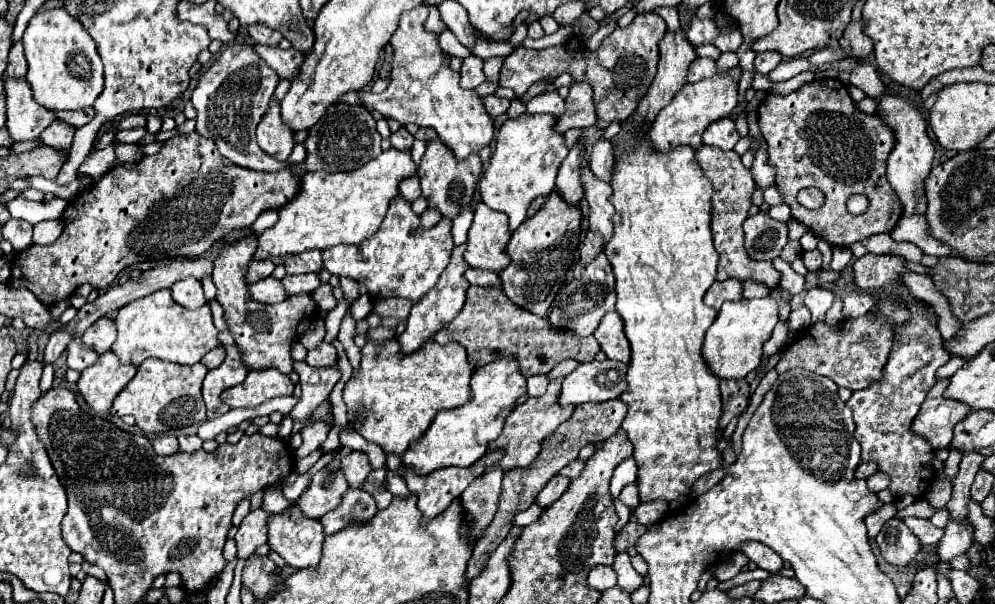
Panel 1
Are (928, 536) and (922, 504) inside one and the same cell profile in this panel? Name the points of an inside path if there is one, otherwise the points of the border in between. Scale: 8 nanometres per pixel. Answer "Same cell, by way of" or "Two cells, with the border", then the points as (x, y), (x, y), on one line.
Two cells, with the border (903, 517), (915, 516), (931, 520)

